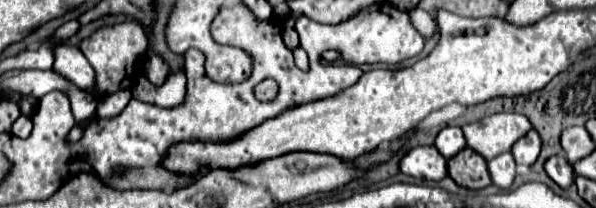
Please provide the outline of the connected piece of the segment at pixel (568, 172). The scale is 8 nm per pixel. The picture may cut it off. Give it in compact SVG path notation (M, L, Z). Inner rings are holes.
M550 157L546 163L544 163L544 169L548 173L548 177L560 185L562 189L570 187L572 181L574 181L574 171L572 171L572 165L564 159L564 157Z

